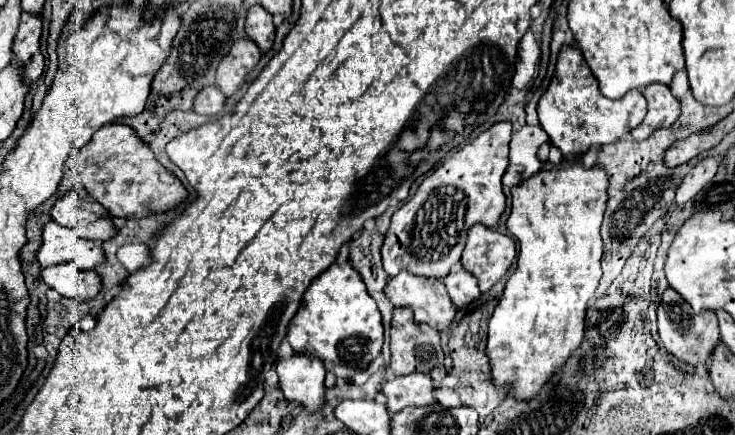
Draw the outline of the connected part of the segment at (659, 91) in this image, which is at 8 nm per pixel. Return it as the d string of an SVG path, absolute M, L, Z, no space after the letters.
M649 84L643 90L643 96L649 102L649 110L647 110L645 120L635 128L635 132L631 132L633 140L637 142L647 140L647 136L657 132L657 128L671 126L681 114L679 100L671 94L669 86L665 84Z

